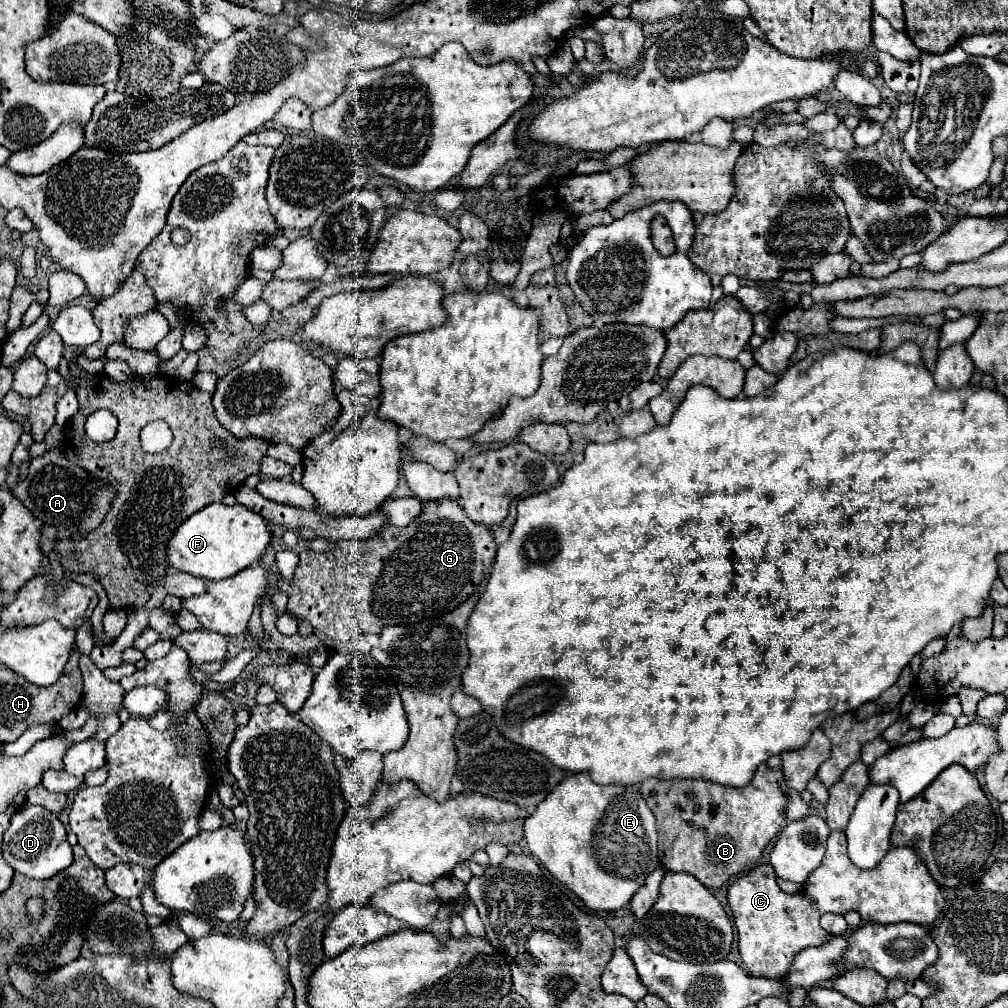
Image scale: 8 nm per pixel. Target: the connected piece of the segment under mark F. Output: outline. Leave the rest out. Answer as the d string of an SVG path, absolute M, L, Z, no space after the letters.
M214 502L192 514L188 520L184 520L184 524L180 524L180 528L176 528L172 540L168 542L168 566L208 582L224 580L256 564L264 554L268 542L268 524L260 514L240 504L226 506L222 502Z

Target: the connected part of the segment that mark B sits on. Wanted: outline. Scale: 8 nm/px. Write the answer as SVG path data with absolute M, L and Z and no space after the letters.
M766 764L758 766L754 778L744 788L720 786L706 780L672 780L664 782L650 778L640 786L648 808L652 808L658 822L658 848L662 854L662 866L674 872L688 872L696 876L708 888L722 888L730 882L732 876L746 872L744 868L752 862L758 862L764 848L770 840L784 828L790 818L808 816L808 804L800 794L786 786L784 774L780 768L768 768Z

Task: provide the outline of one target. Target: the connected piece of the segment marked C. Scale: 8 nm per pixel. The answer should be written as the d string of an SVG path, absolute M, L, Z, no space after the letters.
M844 832L830 834L822 866L810 874L798 894L782 892L772 866L760 864L730 886L728 902L738 928L738 950L748 972L756 978L774 980L780 980L788 972L800 950L820 946L832 937L820 929L820 916L826 912L846 914L848 910L856 910L864 922L912 922L930 926L944 910L940 886L912 848L892 848L878 868L858 870L846 854Z

